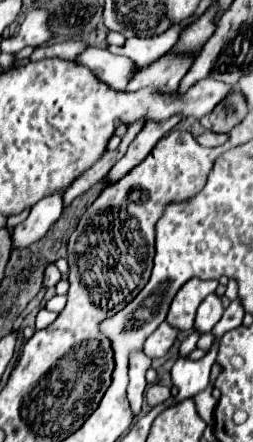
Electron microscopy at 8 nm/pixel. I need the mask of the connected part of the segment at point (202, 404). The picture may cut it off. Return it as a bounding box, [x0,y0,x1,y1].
[193,366,219,425]

